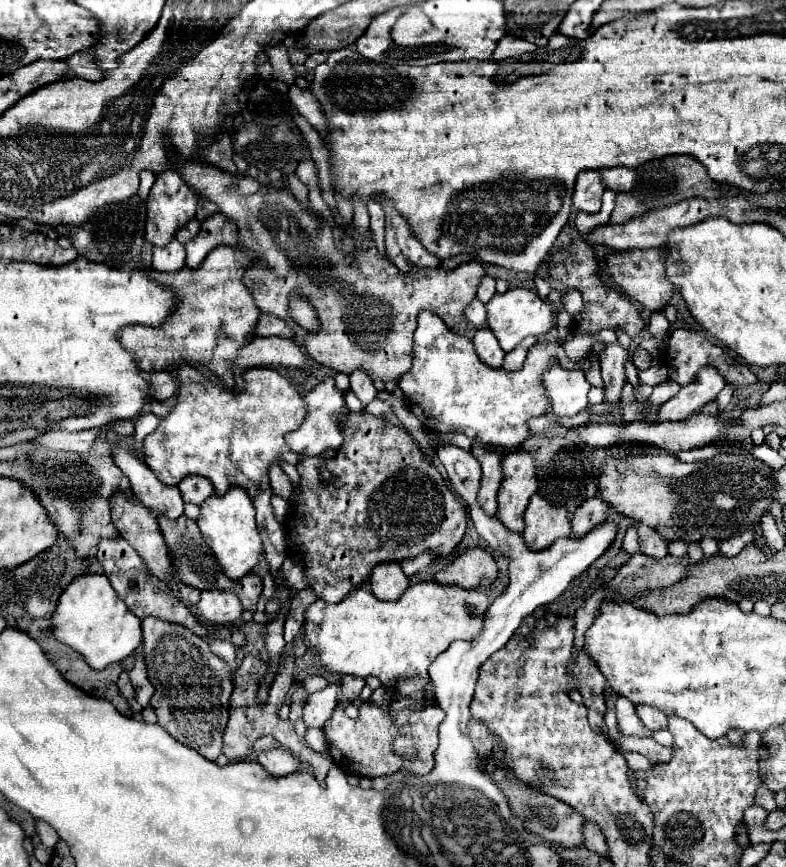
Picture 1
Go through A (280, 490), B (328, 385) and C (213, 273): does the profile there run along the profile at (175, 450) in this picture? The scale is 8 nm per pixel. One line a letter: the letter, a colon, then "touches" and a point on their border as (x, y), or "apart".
A: touches (268, 477)
B: touches (296, 429)
C: touches (225, 386)

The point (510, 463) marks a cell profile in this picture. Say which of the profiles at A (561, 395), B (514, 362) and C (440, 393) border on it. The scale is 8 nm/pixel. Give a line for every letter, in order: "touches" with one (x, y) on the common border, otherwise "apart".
A: apart
B: apart
C: touches (512, 450)

